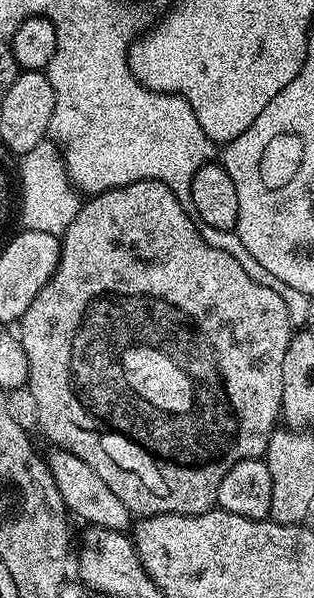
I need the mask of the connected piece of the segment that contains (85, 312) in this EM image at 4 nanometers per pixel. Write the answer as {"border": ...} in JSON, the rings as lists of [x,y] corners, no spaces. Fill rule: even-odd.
{"border":[[[140,180],[131,182],[122,188],[113,188],[109,192],[90,195],[75,214],[71,226],[67,226],[67,230],[60,237],[60,242],[61,257],[57,263],[57,273],[49,279],[47,286],[43,286],[43,290],[39,290],[39,294],[35,294],[35,302],[31,302],[31,306],[27,306],[27,310],[21,315],[19,321],[19,329],[21,328],[19,339],[23,346],[23,354],[27,354],[27,366],[29,367],[27,392],[33,395],[33,408],[37,411],[37,420],[41,423],[46,438],[50,440],[50,445],[67,449],[71,454],[75,454],[75,458],[83,458],[83,462],[87,462],[87,466],[91,466],[91,470],[95,470],[95,474],[99,474],[99,478],[103,478],[103,482],[107,482],[107,486],[111,486],[111,491],[117,495],[119,502],[123,502],[123,506],[127,506],[130,513],[136,514],[138,517],[162,516],[163,514],[198,516],[204,512],[214,511],[219,494],[219,482],[223,482],[227,470],[231,470],[231,466],[235,466],[235,462],[264,457],[269,435],[278,427],[279,421],[282,419],[283,354],[287,354],[289,340],[295,331],[288,318],[287,302],[275,290],[255,282],[230,253],[209,246],[200,236],[198,221],[191,215],[190,209],[184,208],[179,202],[179,198],[175,198],[173,191],[158,180]]]}

